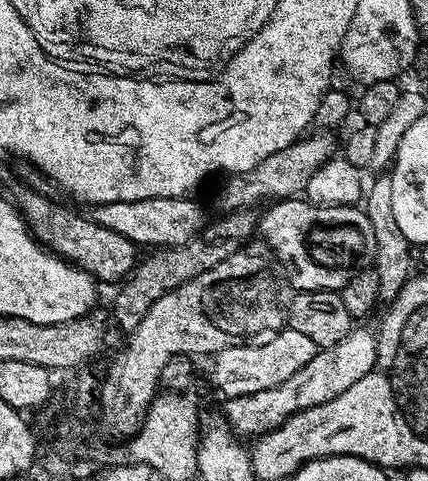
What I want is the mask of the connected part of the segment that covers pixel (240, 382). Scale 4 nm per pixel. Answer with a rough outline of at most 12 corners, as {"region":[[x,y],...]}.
{"region":[[287,328],[212,358],[226,400],[284,384],[314,342]]}

